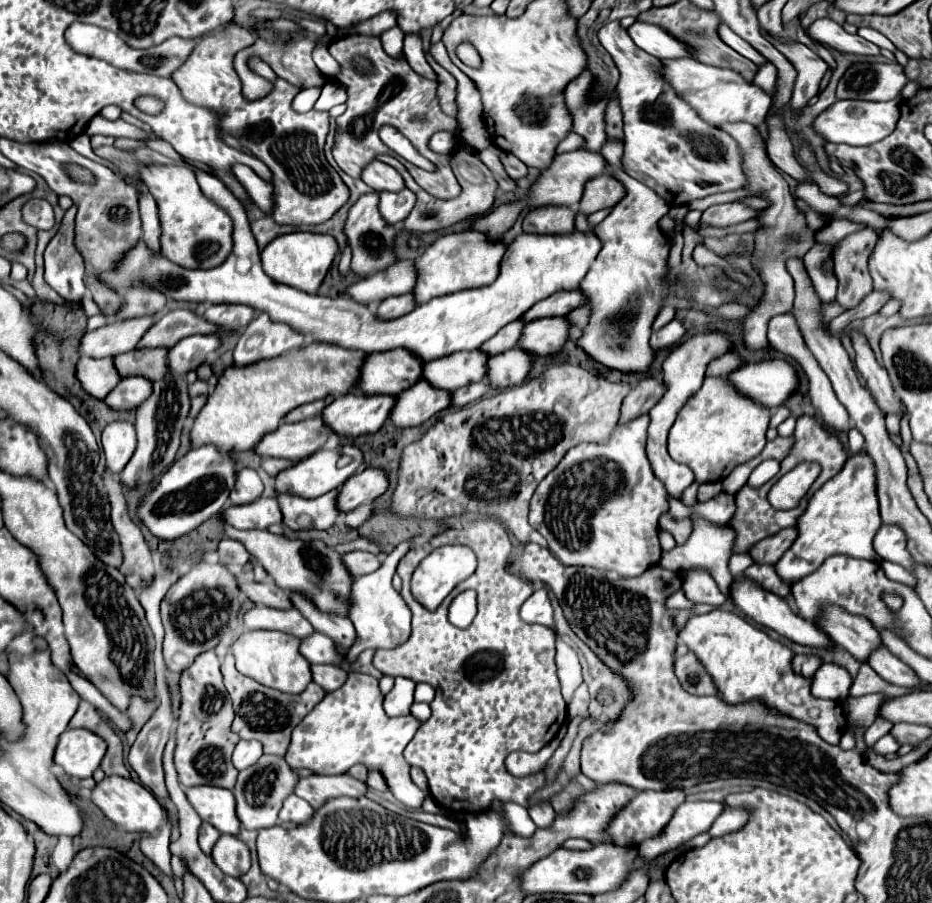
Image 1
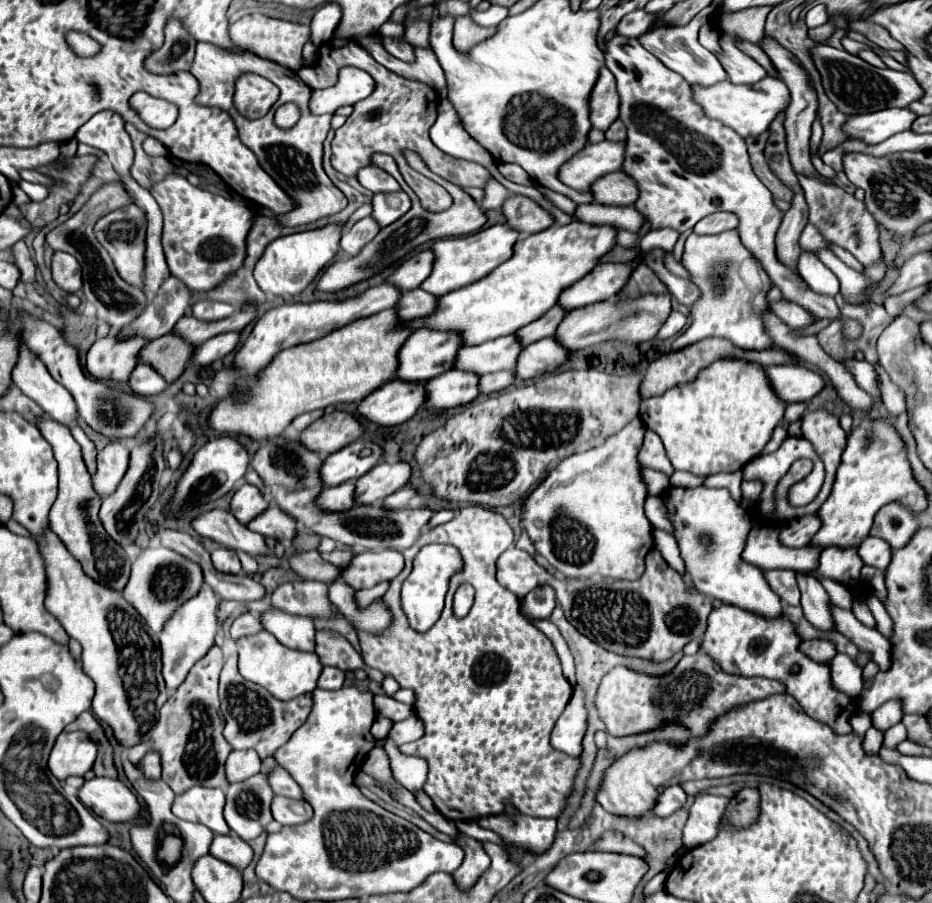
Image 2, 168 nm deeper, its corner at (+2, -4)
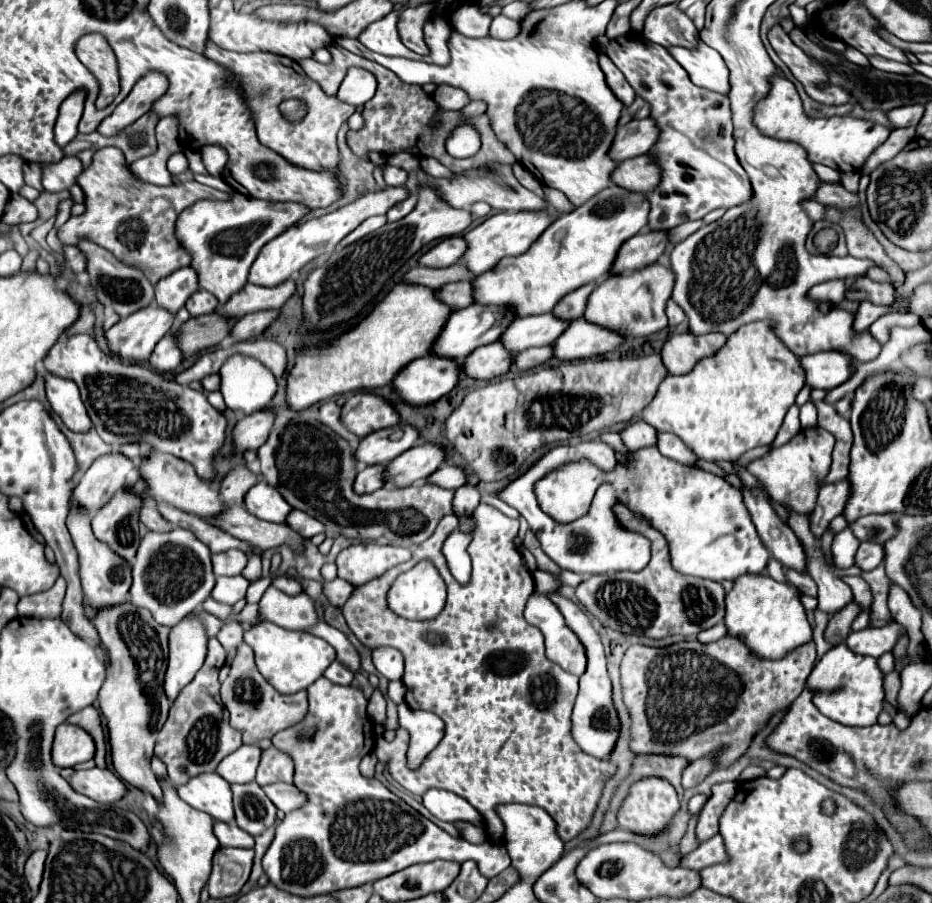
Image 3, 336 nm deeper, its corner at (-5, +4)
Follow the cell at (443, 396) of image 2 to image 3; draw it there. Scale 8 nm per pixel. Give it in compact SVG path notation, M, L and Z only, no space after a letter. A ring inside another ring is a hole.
M502 341L478 347L464 363L462 371L474 379L492 379L510 371L514 363L514 353L510 353Z

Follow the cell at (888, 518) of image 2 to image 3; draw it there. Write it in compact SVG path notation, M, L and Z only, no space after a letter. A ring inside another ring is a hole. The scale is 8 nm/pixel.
M894 513L886 515L866 515L850 523L852 533L860 541L874 541L874 543L884 543L892 533L896 533L896 519Z

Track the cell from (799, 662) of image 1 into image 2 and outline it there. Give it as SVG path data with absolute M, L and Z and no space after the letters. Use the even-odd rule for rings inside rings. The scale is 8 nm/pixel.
M811 639L811 641L803 641L799 645L799 651L803 651L807 657L811 657L813 661L819 663L829 663L835 657L835 645L829 641L821 641L821 639Z

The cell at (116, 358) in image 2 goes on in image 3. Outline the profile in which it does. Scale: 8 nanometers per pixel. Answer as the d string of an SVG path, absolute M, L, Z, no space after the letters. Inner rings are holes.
M148 305L106 331L110 349L130 361L148 359L156 343L172 329L174 315L158 305Z

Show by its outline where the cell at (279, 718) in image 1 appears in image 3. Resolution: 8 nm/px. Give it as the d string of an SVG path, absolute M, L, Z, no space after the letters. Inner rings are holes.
M246 643L238 647L238 655L232 661L230 675L222 683L220 697L222 697L224 707L230 713L230 725L242 733L244 743L256 743L264 737L274 737L284 727L292 727L298 721L302 721L304 715L308 713L306 691L298 691L292 695L278 693L256 669L254 651Z

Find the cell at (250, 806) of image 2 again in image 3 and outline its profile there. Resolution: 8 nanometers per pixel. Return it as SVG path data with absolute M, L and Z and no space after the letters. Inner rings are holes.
M256 783L232 785L236 823L250 835L260 835L276 821L276 807Z

